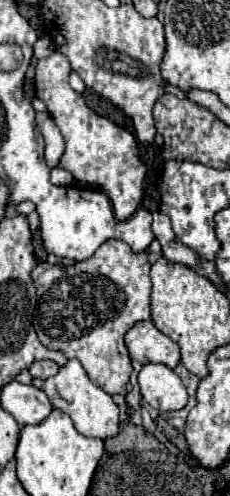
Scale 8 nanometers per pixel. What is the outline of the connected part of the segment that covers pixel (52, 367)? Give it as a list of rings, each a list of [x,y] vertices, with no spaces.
[[[40,360],[40,362],[34,362],[28,370],[30,370],[30,374],[34,378],[46,380],[46,378],[50,378],[50,376],[54,376],[58,372],[58,366],[54,362],[50,362],[50,360]]]

